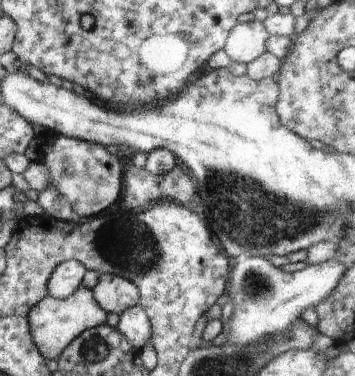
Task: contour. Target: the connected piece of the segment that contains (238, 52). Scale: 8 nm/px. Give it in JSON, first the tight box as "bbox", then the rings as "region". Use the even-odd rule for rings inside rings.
{"bbox":[223,19,270,64],"region":[[[262,19],[238,22],[230,30],[223,49],[232,61],[248,64],[267,51],[266,40],[270,35],[264,28]]]}

